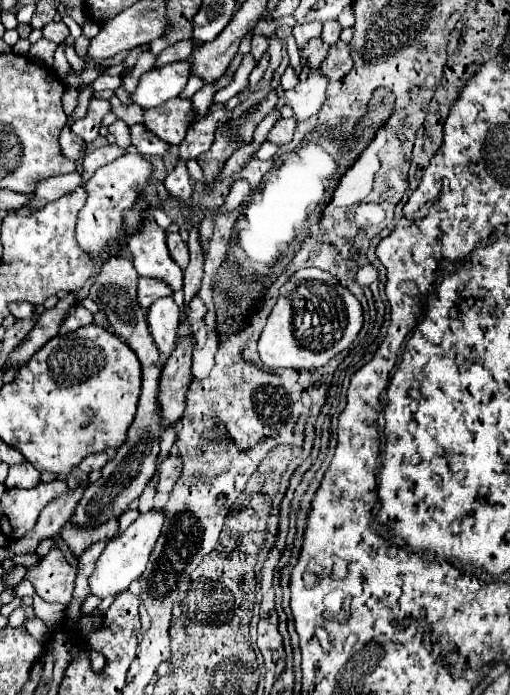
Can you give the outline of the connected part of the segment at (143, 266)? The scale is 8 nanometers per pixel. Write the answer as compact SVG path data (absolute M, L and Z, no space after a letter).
M150 211L142 215L142 225L138 231L128 235L126 245L140 277L162 279L174 291L182 289L182 271L174 259L170 259L166 247L166 231L156 225Z

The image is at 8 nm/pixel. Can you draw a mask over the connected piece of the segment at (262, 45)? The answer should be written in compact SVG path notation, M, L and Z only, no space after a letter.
M258 35L258 37L254 37L254 41L252 41L252 55L254 55L254 61L256 61L256 65L260 63L260 59L262 59L262 53L268 49L268 41L266 41L266 37L264 35Z

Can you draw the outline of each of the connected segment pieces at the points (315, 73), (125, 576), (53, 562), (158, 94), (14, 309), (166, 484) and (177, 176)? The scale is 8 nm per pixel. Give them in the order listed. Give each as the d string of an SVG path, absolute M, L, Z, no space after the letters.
M318 67L308 71L306 81L300 81L294 89L286 91L286 105L294 109L298 121L308 119L322 109L326 101L326 87L328 87L328 79Z
M152 509L148 513L142 513L118 539L110 539L104 553L100 555L94 573L90 575L90 589L92 595L98 595L102 599L106 599L108 595L118 595L120 591L128 589L128 585L138 579L142 575L142 571L146 569L148 557L160 537L162 525L164 525L164 517L166 511L164 509Z
M56 547L46 557L40 559L40 565L26 573L26 579L34 585L36 595L40 595L48 603L60 603L68 607L72 603L74 571L66 567L66 559L62 551Z
M176 61L160 69L152 69L140 77L136 91L132 93L132 101L144 109L158 107L178 97L190 75L190 61Z
M10 303L10 313L22 321L22 319L32 319L34 317L34 307L30 303Z
M172 455L166 461L158 463L158 493L170 493L180 475L182 475L180 455Z
M178 159L178 165L174 167L174 171L168 173L166 189L176 199L182 199L182 201L190 199L190 195L192 195L192 181L190 181L190 175L188 175L184 159Z

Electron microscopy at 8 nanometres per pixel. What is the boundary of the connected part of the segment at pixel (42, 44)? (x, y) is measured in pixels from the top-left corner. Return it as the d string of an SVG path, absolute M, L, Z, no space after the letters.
M42 37L38 43L34 43L34 45L30 47L28 57L30 57L32 61L36 61L36 63L42 63L42 65L50 67L50 65L52 65L52 57L54 57L56 47L58 47L58 45L56 45L54 41Z

